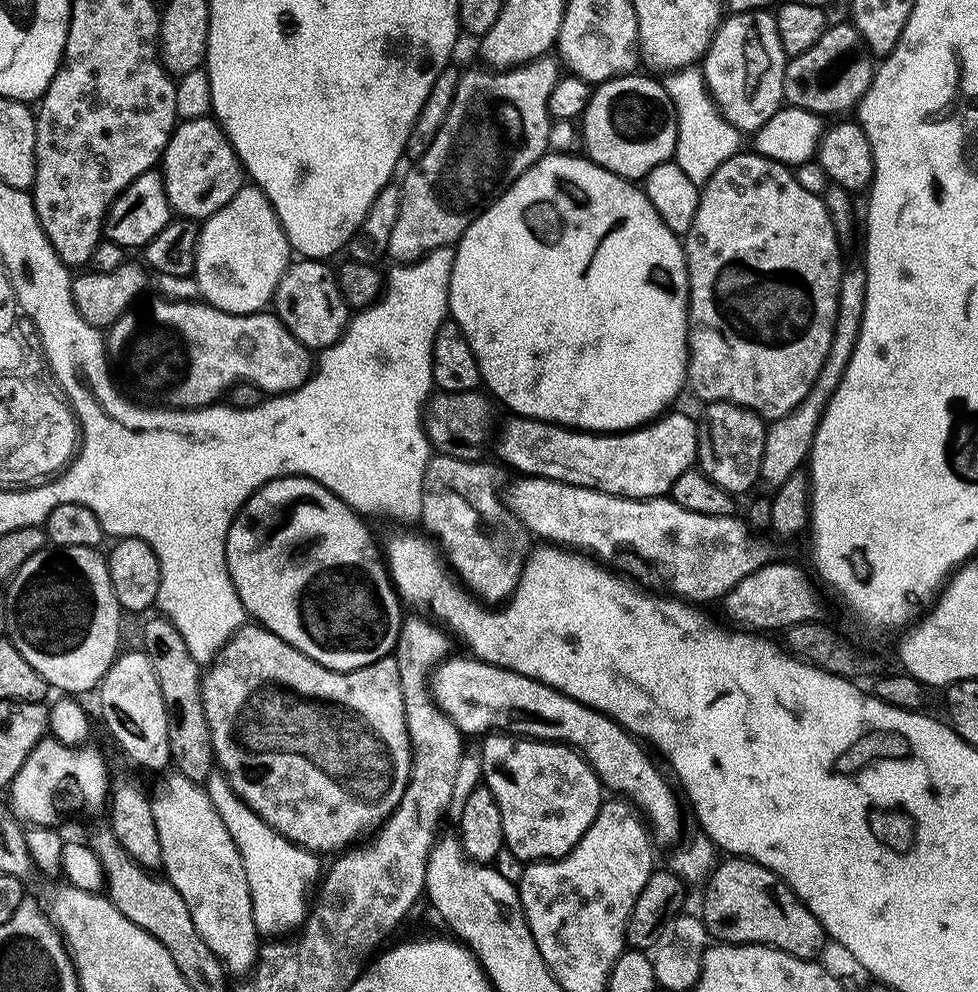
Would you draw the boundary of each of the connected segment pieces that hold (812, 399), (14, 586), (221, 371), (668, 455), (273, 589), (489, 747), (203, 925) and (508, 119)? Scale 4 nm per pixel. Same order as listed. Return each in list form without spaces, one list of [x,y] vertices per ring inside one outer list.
[[[856,262],[841,271],[839,304],[835,314],[835,330],[831,338],[830,353],[826,356],[826,361],[822,364],[818,378],[815,379],[814,386],[810,393],[799,403],[798,407],[788,415],[780,419],[771,421],[767,425],[766,445],[763,447],[762,466],[760,467],[760,480],[770,485],[771,489],[781,486],[791,474],[799,471],[807,461],[809,453],[812,451],[814,434],[821,422],[821,416],[825,412],[825,406],[829,402],[834,390],[837,389],[838,382],[841,381],[842,374],[845,373],[846,366],[849,365],[850,355],[854,352],[860,333],[862,314],[865,310],[865,288],[866,276],[861,263]]]
[[[46,546],[38,550],[12,575],[6,585],[2,610],[6,614],[3,627],[12,639],[11,647],[60,694],[81,694],[97,687],[115,662],[120,644],[122,609],[110,582],[108,562],[103,551],[86,546]]]
[[[148,300],[137,303],[135,306],[123,312],[111,328],[106,332],[106,352],[109,357],[116,359],[116,364],[145,392],[148,396],[157,396],[161,405],[169,408],[207,408],[210,404],[215,404],[221,399],[220,396],[227,388],[232,388],[236,384],[236,380],[245,380],[248,384],[253,384],[256,388],[261,388],[264,394],[283,394],[292,392],[296,388],[301,388],[309,376],[314,371],[314,356],[309,349],[298,342],[298,338],[294,338],[294,334],[290,334],[290,330],[286,330],[286,326],[271,311],[261,310],[252,312],[248,315],[236,315],[234,313],[226,313],[222,309],[214,307],[212,304],[196,300]]]
[[[671,412],[657,416],[641,428],[631,428],[629,432],[581,432],[579,428],[565,428],[562,424],[512,414],[501,428],[499,425],[494,448],[496,444],[501,462],[517,468],[520,476],[541,476],[583,488],[597,488],[606,494],[649,500],[655,496],[668,496],[674,482],[678,482],[678,478],[696,464],[697,421],[693,417],[691,420],[684,412]]]
[[[279,476],[269,484],[263,484],[240,508],[240,513],[232,520],[226,538],[226,562],[232,585],[236,587],[238,598],[242,602],[245,613],[260,627],[278,634],[282,642],[290,642],[294,650],[306,654],[314,662],[326,666],[335,672],[353,672],[362,666],[370,666],[395,649],[396,639],[400,637],[402,601],[388,573],[388,565],[382,555],[381,545],[376,545],[370,529],[364,525],[365,517],[356,513],[346,502],[342,502],[330,489],[322,486],[317,480],[305,476]]]
[[[493,732],[485,735],[480,742],[482,784],[490,790],[490,794],[494,794],[494,802],[498,802],[498,810],[502,810],[504,848],[523,862],[557,860],[570,854],[586,830],[590,830],[602,803],[602,785],[595,770],[576,749],[569,744],[558,744],[555,740],[527,740],[524,736]]]
[[[171,775],[161,782],[160,793],[151,797],[154,826],[158,826],[158,842],[162,842],[163,875],[174,886],[174,890],[182,894],[182,902],[186,902],[190,918],[194,918],[194,926],[198,926],[198,934],[202,934],[202,942],[214,950],[225,969],[229,973],[251,973],[258,955],[258,933],[240,851],[234,846],[234,838],[230,838],[222,818],[218,818],[218,810],[214,810],[214,802],[210,802],[203,787],[185,776]]]
[[[546,55],[518,68],[489,70],[479,67],[461,75],[446,122],[442,122],[442,130],[438,130],[438,138],[430,142],[430,150],[418,157],[413,163],[416,165],[405,174],[404,184],[399,185],[398,222],[394,222],[394,231],[388,243],[388,256],[394,258],[393,261],[411,264],[435,248],[455,245],[461,234],[472,225],[472,219],[549,151],[548,139],[553,119],[548,112],[548,103],[550,90],[554,90],[562,75],[561,65],[551,55]]]

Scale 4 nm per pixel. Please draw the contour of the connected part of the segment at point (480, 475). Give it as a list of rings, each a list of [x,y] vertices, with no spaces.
[[[433,455],[426,466],[422,486],[422,510],[419,523],[424,523],[423,531],[438,545],[447,567],[462,581],[464,588],[481,601],[507,597],[510,586],[520,578],[526,553],[529,551],[530,533],[516,515],[508,509],[505,497],[496,493],[496,472],[485,462],[459,460],[453,456]]]

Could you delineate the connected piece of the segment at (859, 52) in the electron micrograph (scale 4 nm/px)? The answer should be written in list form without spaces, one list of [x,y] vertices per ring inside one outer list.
[[[851,23],[828,27],[806,54],[793,56],[785,63],[784,99],[791,107],[821,114],[855,109],[872,84],[874,64],[871,62]]]

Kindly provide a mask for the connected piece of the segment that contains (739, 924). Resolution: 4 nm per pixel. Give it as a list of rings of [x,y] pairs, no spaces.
[[[742,856],[722,859],[712,868],[704,888],[702,919],[713,941],[726,944],[766,944],[803,960],[816,960],[826,933],[818,918],[790,890],[787,882]]]

